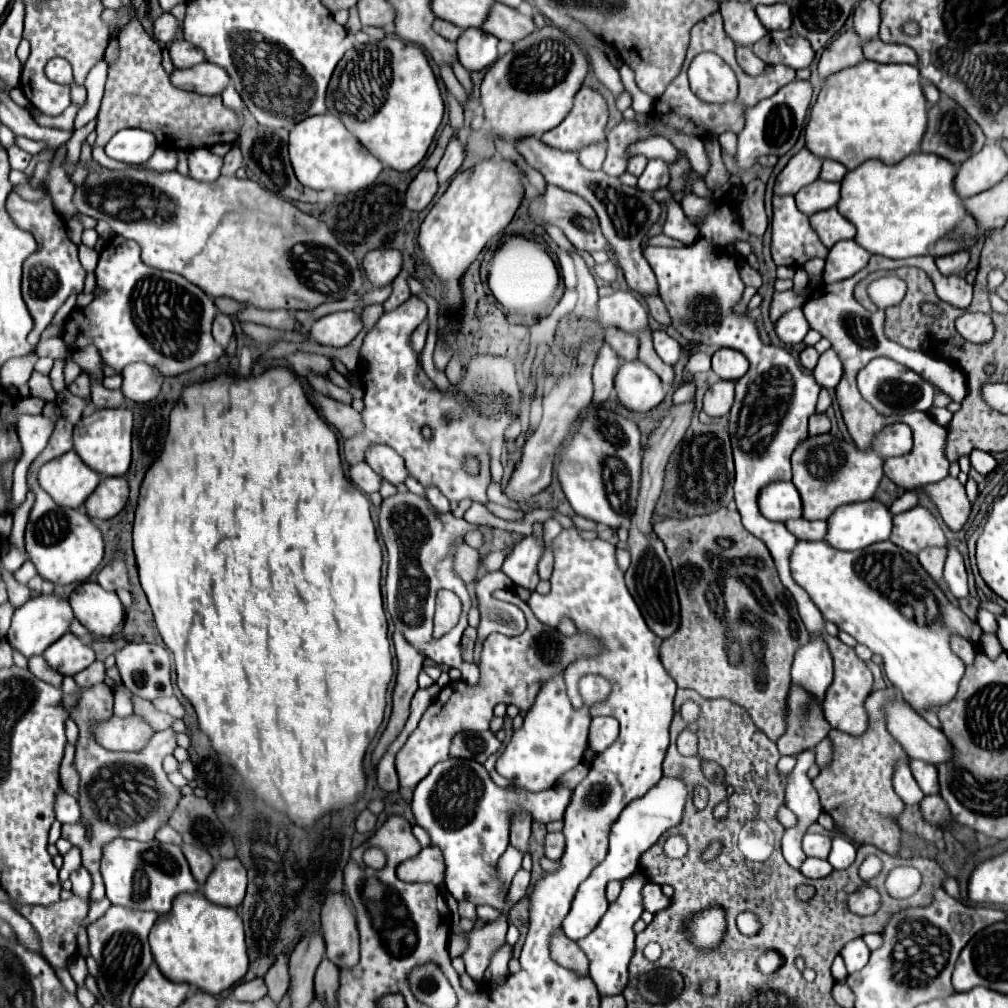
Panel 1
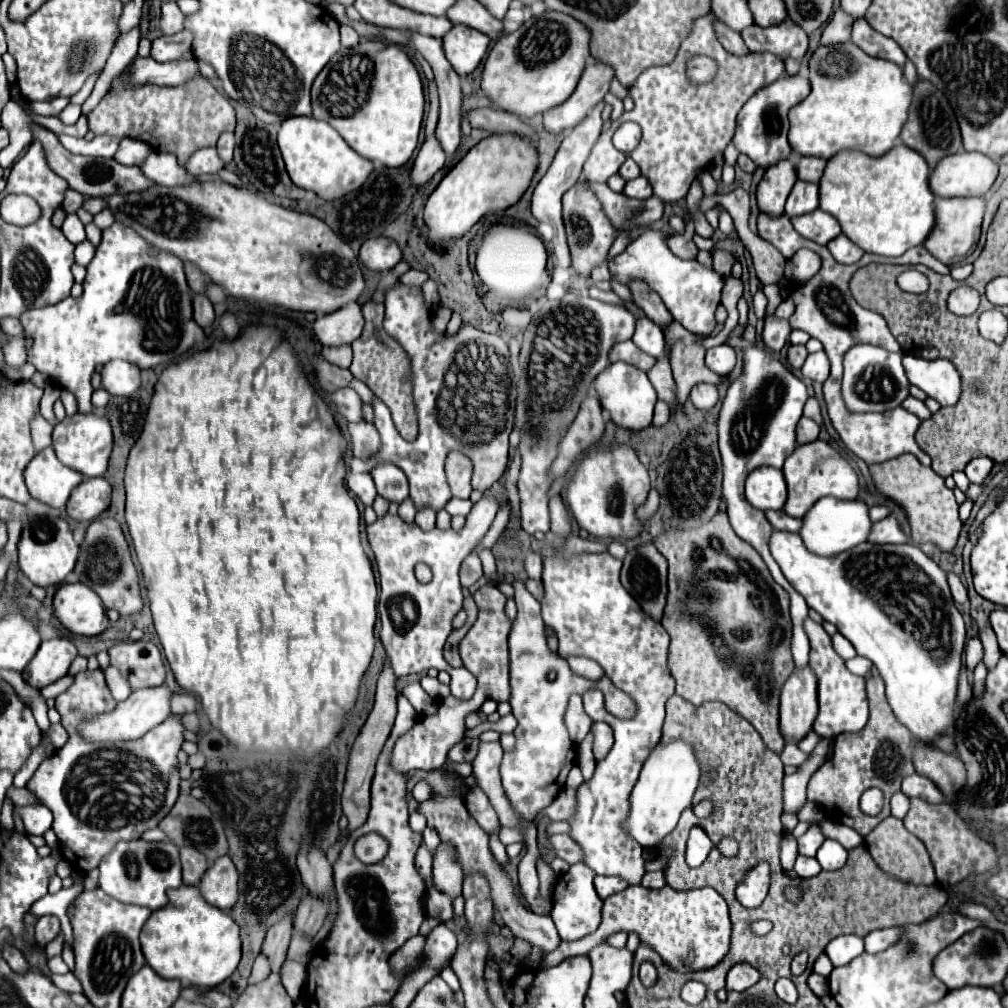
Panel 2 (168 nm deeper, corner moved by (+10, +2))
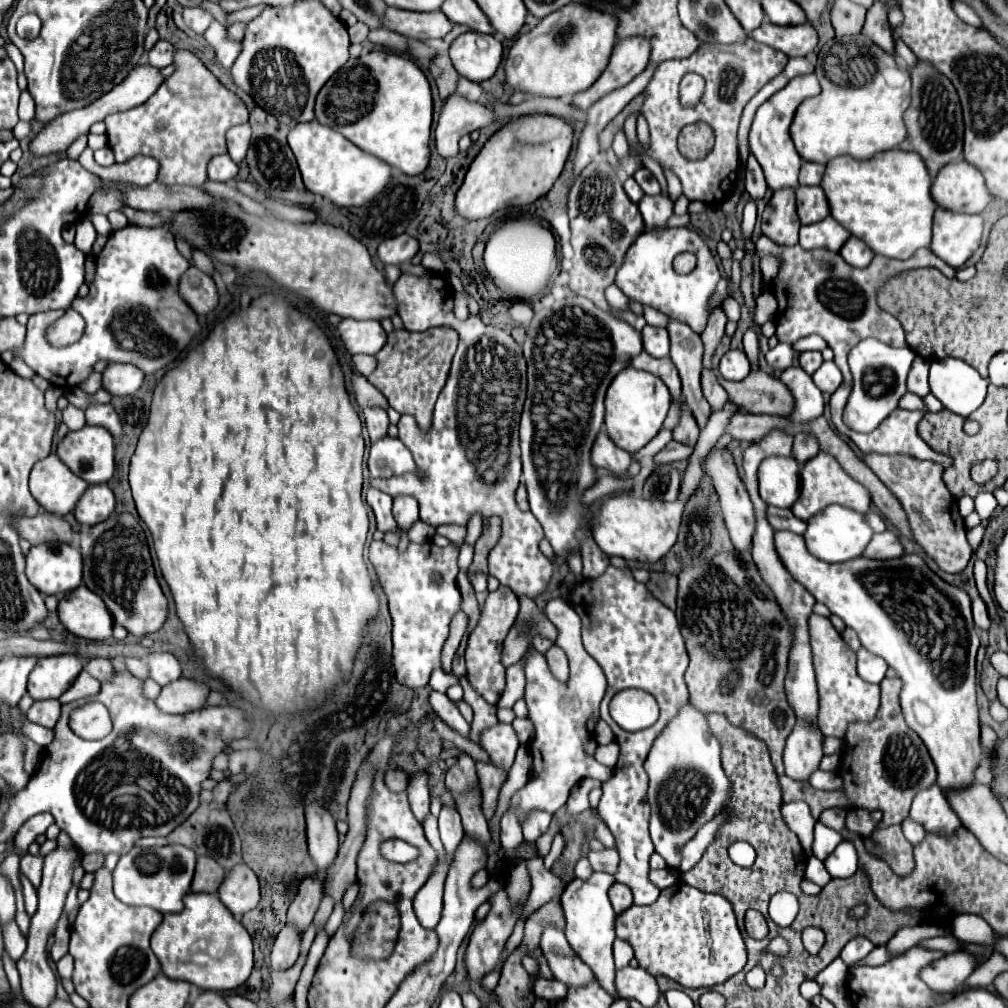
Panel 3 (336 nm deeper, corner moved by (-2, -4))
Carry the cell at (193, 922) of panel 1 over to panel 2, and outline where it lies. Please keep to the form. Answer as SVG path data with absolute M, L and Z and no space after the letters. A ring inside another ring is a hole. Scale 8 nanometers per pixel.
M196 886L168 890L168 898L170 902L152 912L140 934L148 966L162 978L176 978L196 988L214 988L222 984L240 962L238 924L220 908L204 902Z

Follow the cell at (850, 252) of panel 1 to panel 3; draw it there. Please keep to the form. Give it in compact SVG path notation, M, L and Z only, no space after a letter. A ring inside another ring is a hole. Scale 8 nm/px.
M850 236L848 244L844 244L844 248L840 248L840 256L854 268L866 268L872 262L874 252L860 238Z

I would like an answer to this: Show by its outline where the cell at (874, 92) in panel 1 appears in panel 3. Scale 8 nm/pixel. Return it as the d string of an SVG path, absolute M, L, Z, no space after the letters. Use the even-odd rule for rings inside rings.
M862 34L828 40L818 52L816 76L822 92L800 104L790 126L792 140L804 160L828 164L842 154L870 160L874 154L902 144L906 138L902 116L912 100L912 80L910 72L900 68L894 56L880 52L880 48L870 40L864 40Z

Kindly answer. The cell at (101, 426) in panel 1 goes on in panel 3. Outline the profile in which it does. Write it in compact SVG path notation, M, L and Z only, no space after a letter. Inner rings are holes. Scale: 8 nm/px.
M84 426L78 432L68 432L56 452L88 484L106 484L114 474L114 438L102 426Z

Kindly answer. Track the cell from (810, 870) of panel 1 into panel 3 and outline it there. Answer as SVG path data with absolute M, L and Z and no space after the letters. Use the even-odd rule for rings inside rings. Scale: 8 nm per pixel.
M812 856L812 858L808 860L808 864L806 864L806 878L812 880L812 882L816 882L818 886L826 886L832 876L828 874L826 866L824 866L818 858Z

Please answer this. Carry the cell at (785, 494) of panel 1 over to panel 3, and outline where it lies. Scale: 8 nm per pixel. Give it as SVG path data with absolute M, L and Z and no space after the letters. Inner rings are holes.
M772 456L772 460L764 460L758 472L760 482L760 498L768 506L776 508L792 508L800 494L800 466L798 462L784 460L782 456Z

